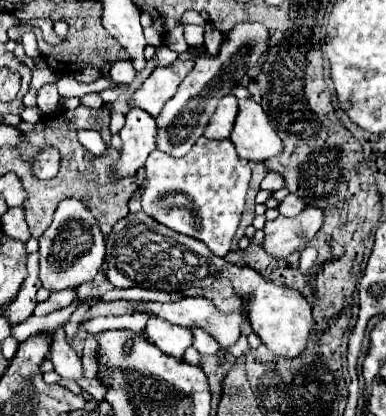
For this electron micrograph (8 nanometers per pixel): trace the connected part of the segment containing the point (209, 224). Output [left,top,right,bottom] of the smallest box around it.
[140,136,250,256]

